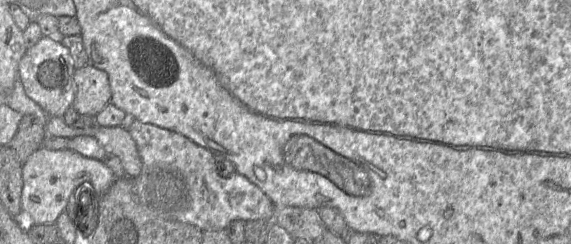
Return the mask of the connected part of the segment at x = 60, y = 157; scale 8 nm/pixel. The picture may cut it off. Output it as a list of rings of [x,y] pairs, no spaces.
[[[40,147],[22,164],[22,179],[23,220],[31,224],[55,224],[58,216],[65,211],[71,194],[82,183],[90,183],[100,197],[118,178],[110,168],[96,159],[69,149],[49,150]]]

